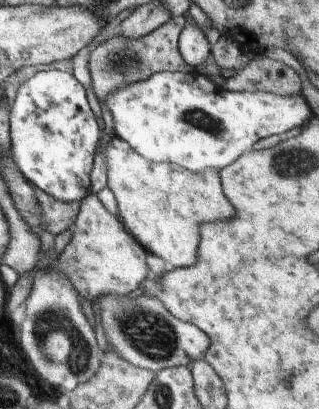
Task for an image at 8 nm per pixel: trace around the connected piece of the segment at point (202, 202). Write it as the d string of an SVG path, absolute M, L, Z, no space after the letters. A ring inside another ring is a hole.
M117 135L112 137L111 142L107 144L104 157L107 170L106 186L117 200L122 225L146 251L159 256L168 268L188 267L197 262L201 242L201 232L199 232L201 224L225 222L235 216L235 208L223 192L221 172L217 168L193 172L175 163L148 161Z

